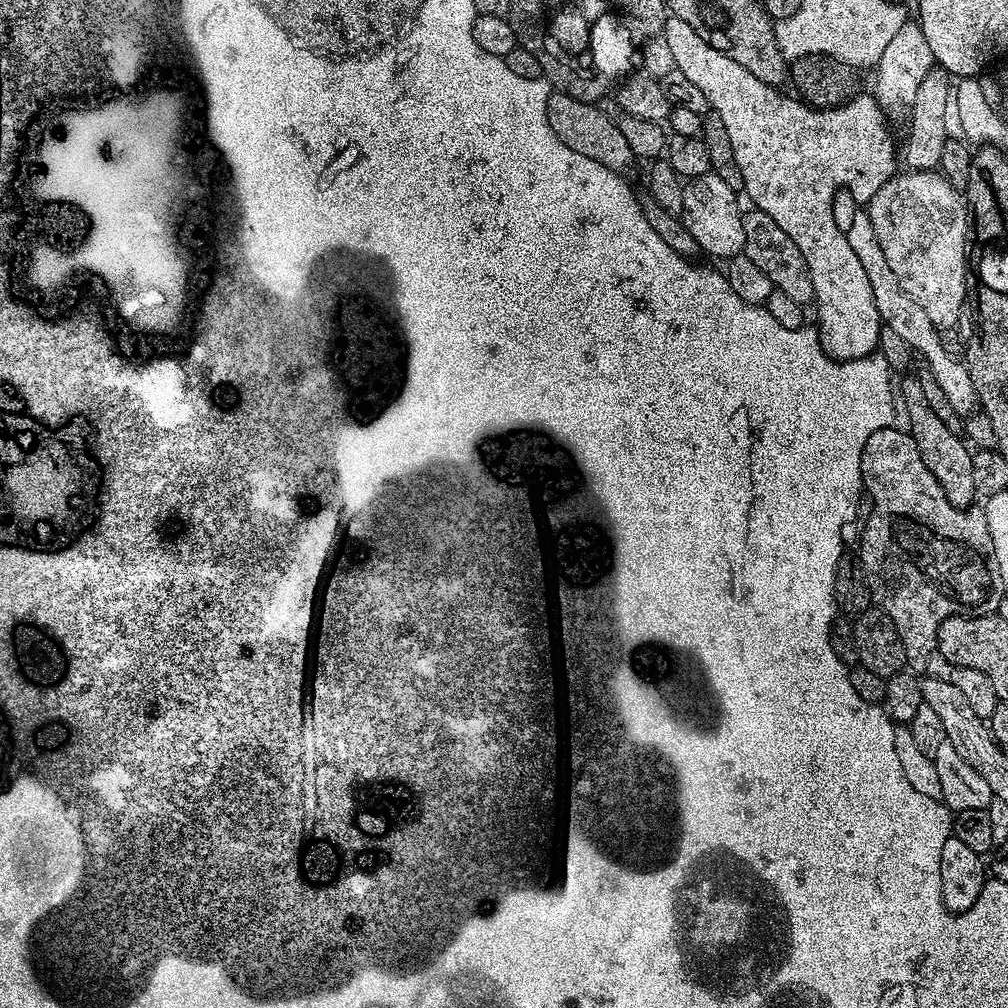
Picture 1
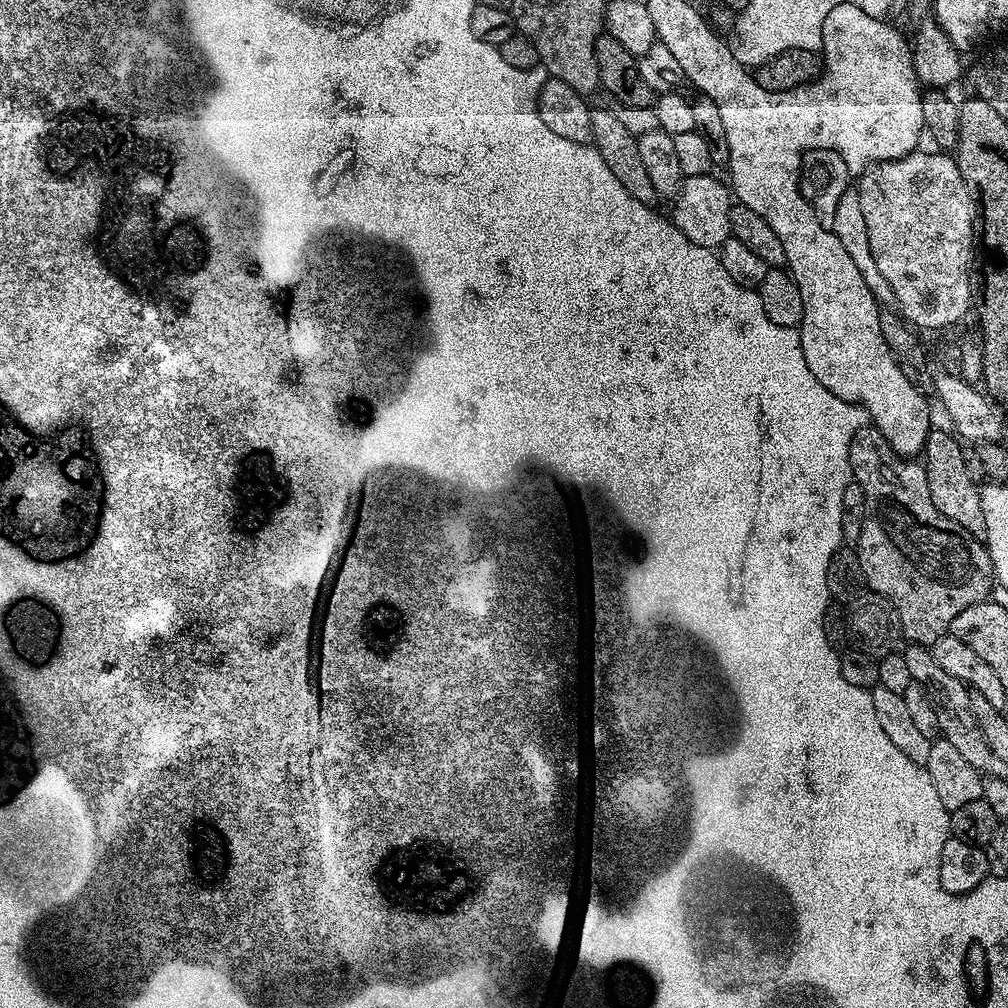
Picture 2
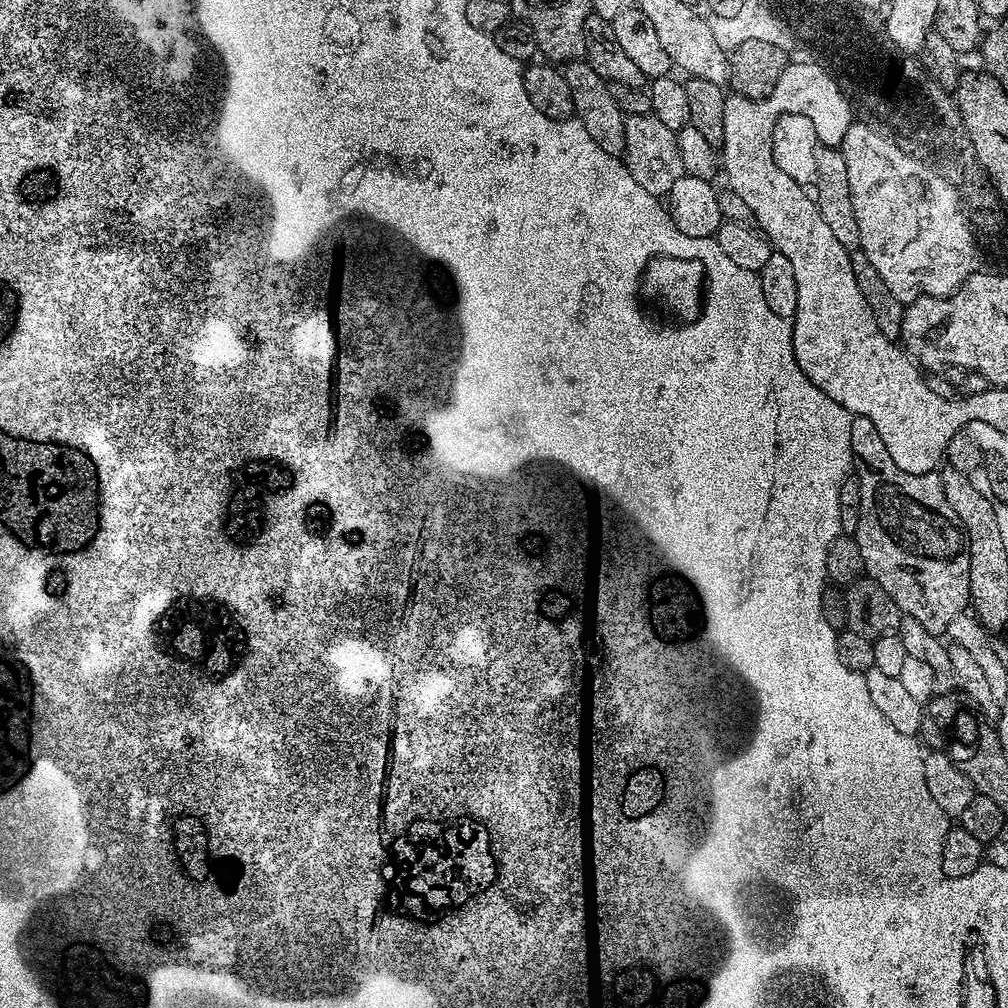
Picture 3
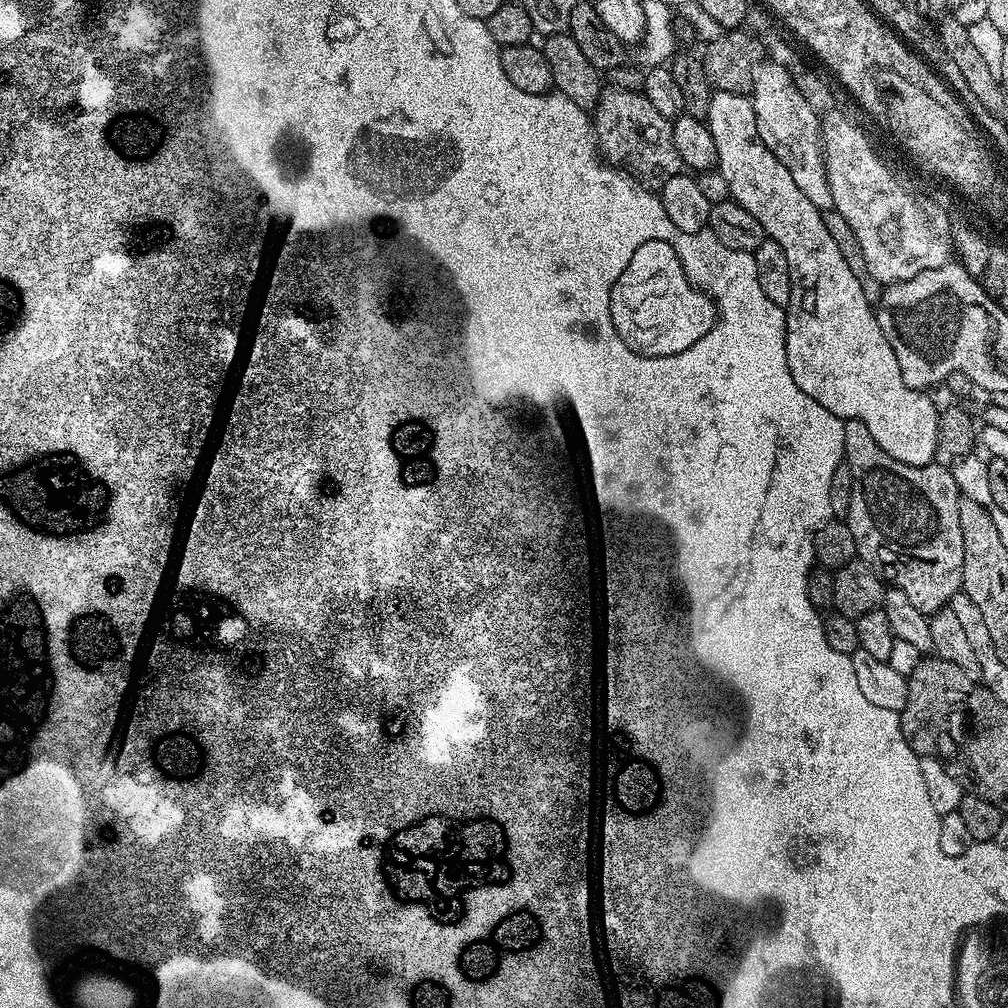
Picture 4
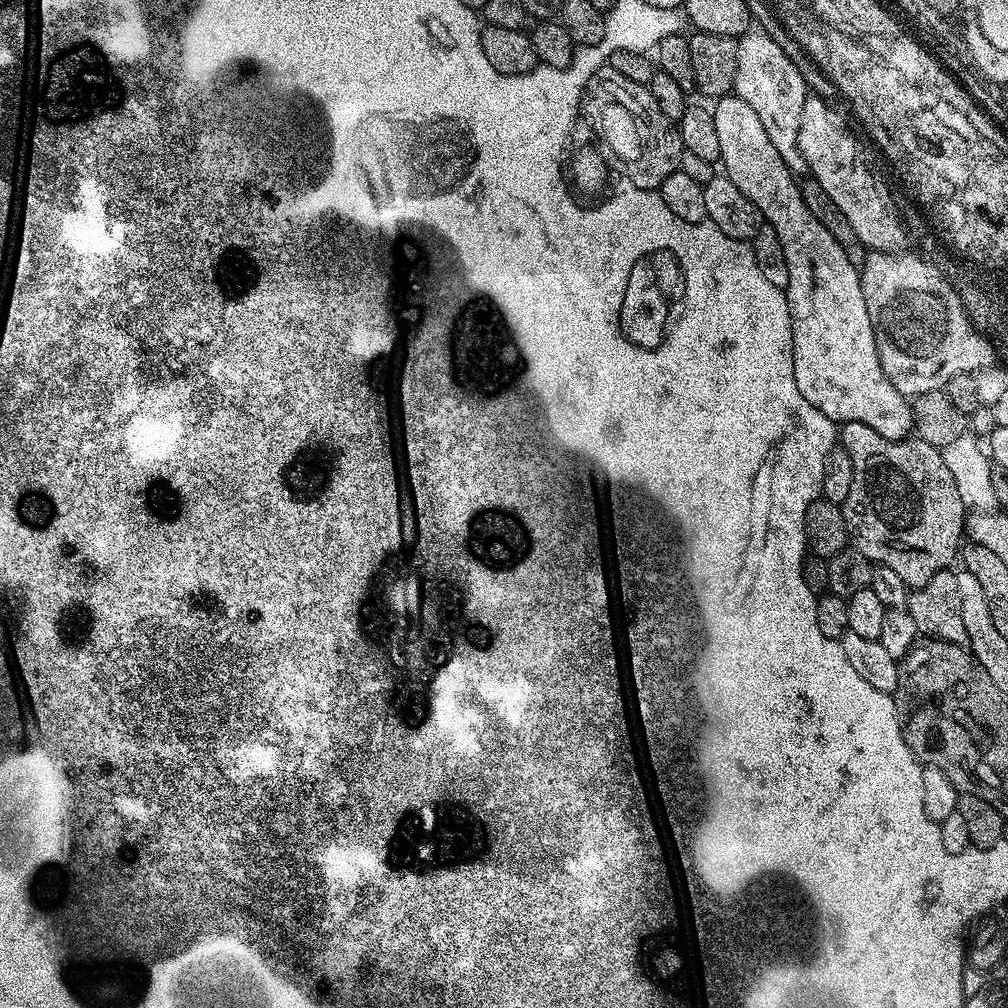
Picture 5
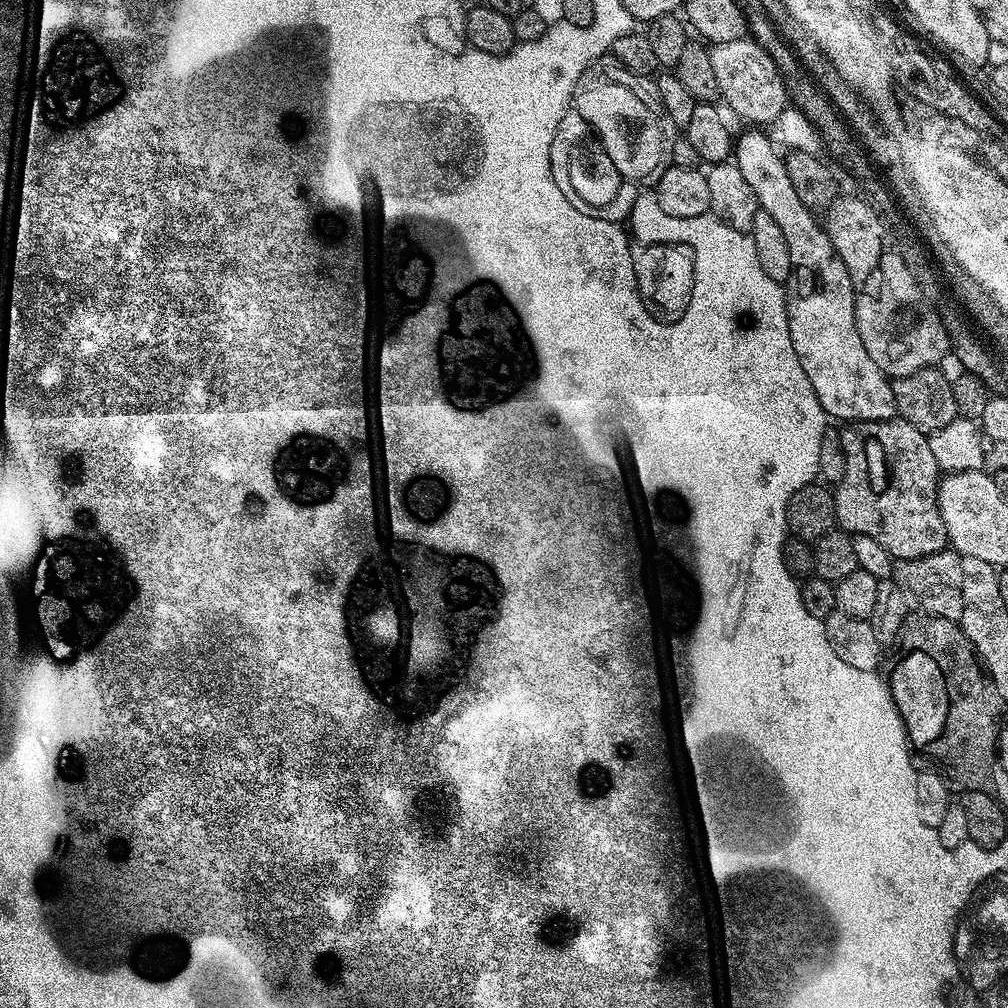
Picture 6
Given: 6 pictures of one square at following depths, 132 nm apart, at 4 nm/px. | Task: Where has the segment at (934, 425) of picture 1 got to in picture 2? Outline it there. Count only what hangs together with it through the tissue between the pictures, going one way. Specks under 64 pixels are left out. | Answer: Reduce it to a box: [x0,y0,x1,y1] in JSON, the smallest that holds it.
[922,430,986,537]

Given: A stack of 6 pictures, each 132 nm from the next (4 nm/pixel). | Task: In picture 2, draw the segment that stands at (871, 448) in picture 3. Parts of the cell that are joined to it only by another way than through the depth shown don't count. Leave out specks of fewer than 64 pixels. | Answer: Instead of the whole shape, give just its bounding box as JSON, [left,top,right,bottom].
[848,427,994,646]

